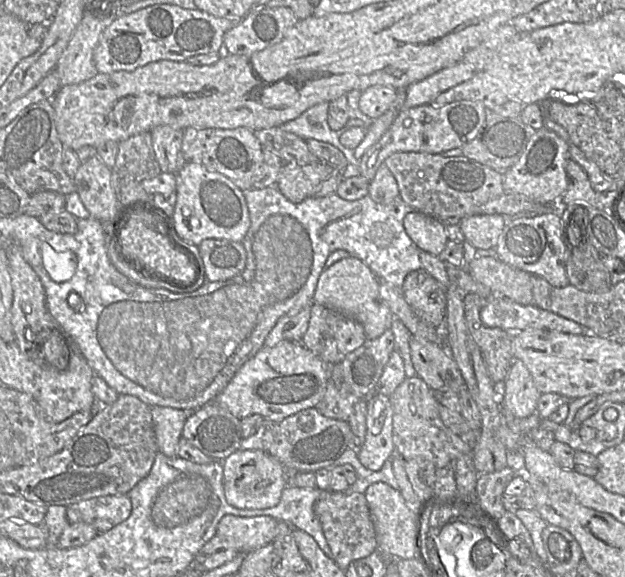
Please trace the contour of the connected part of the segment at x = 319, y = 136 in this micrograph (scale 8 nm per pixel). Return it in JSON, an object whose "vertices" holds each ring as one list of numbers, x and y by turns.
{"vertices":[[327,101,316,104,281,127,304,140,314,139,332,144,342,152,340,135,351,127,364,127,364,123,360,119,351,118,341,129,333,130,327,122,328,108,329,102]]}

